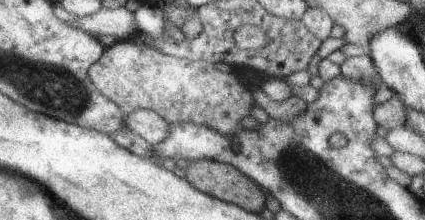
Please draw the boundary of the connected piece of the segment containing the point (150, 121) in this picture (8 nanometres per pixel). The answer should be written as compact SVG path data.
M136 110L127 117L126 123L153 146L169 137L172 125L154 110Z

